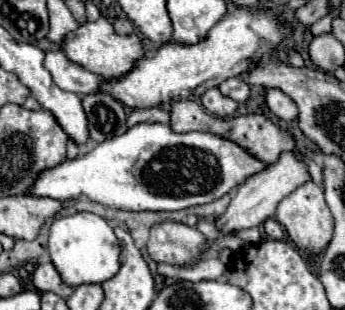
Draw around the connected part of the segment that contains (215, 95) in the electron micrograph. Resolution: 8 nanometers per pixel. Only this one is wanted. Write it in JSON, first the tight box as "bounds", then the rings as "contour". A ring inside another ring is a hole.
{"bounds":[201,89,237,117],"contour":[[[209,89],[207,93],[201,95],[201,101],[203,101],[203,107],[207,111],[211,111],[215,117],[233,117],[235,111],[237,111],[237,101],[231,101],[229,97],[223,97],[219,93],[219,89]]]}

